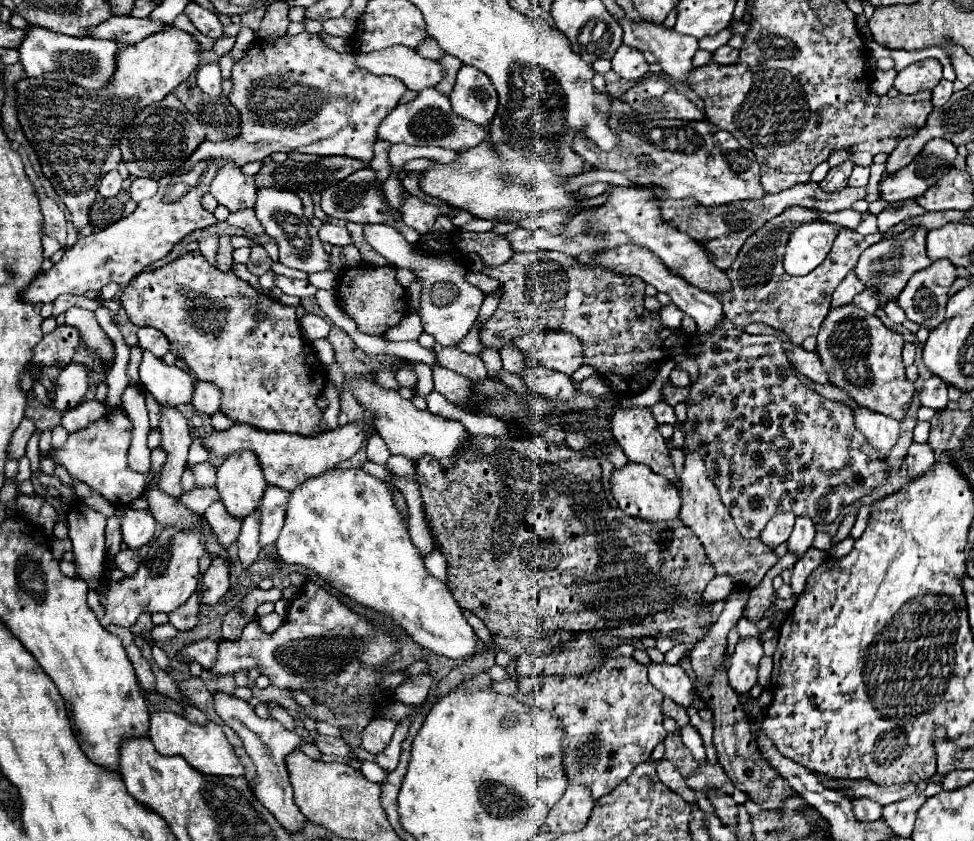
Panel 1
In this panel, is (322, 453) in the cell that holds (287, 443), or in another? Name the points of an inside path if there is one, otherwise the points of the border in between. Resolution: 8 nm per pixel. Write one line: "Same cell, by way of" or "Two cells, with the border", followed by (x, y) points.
Same cell, by way of (305, 446)

